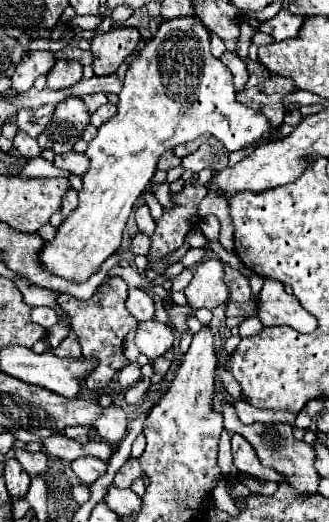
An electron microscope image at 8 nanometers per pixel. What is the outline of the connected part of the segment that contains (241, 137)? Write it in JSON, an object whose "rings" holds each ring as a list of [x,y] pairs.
{"rings":[[[175,18],[159,26],[155,38],[145,44],[137,60],[131,60],[125,74],[123,90],[119,92],[117,114],[111,122],[105,122],[97,136],[89,142],[85,156],[89,158],[89,170],[83,174],[83,190],[79,192],[79,206],[61,222],[53,240],[47,240],[39,252],[41,266],[69,282],[85,282],[91,274],[99,272],[101,264],[121,248],[123,228],[133,210],[135,200],[147,190],[159,156],[183,142],[191,142],[197,134],[209,132],[215,136],[229,152],[249,148],[253,144],[265,144],[269,140],[283,138],[273,134],[279,130],[259,110],[247,108],[235,100],[235,90],[231,82],[231,72],[215,58],[209,50],[209,30],[197,18]]]}

